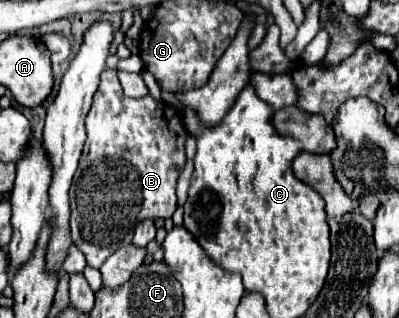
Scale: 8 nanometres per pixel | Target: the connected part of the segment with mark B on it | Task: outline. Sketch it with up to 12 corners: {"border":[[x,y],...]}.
{"border":[[102,73],[72,179],[90,267],[176,211],[188,133]]}

